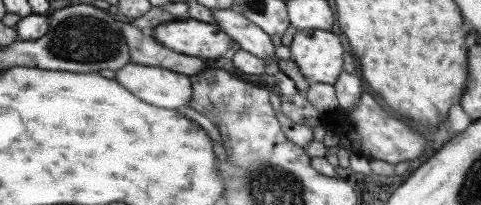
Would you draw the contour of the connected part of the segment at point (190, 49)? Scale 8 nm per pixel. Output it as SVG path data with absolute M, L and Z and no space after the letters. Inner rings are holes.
M195 20L173 21L154 28L155 39L163 41L167 49L185 53L191 57L203 57L204 60L219 59L229 49L229 34L221 31L217 25Z

